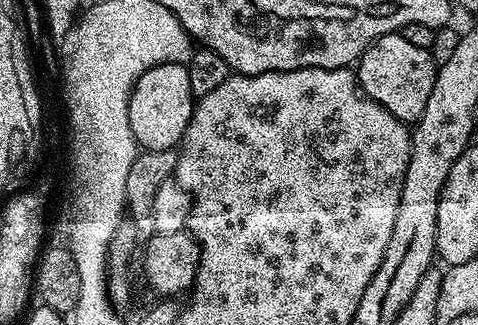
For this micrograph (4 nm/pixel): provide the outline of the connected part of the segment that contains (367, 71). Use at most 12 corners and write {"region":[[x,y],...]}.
{"region":[[388,33],[355,72],[361,92],[415,123],[437,78],[430,50]]}

